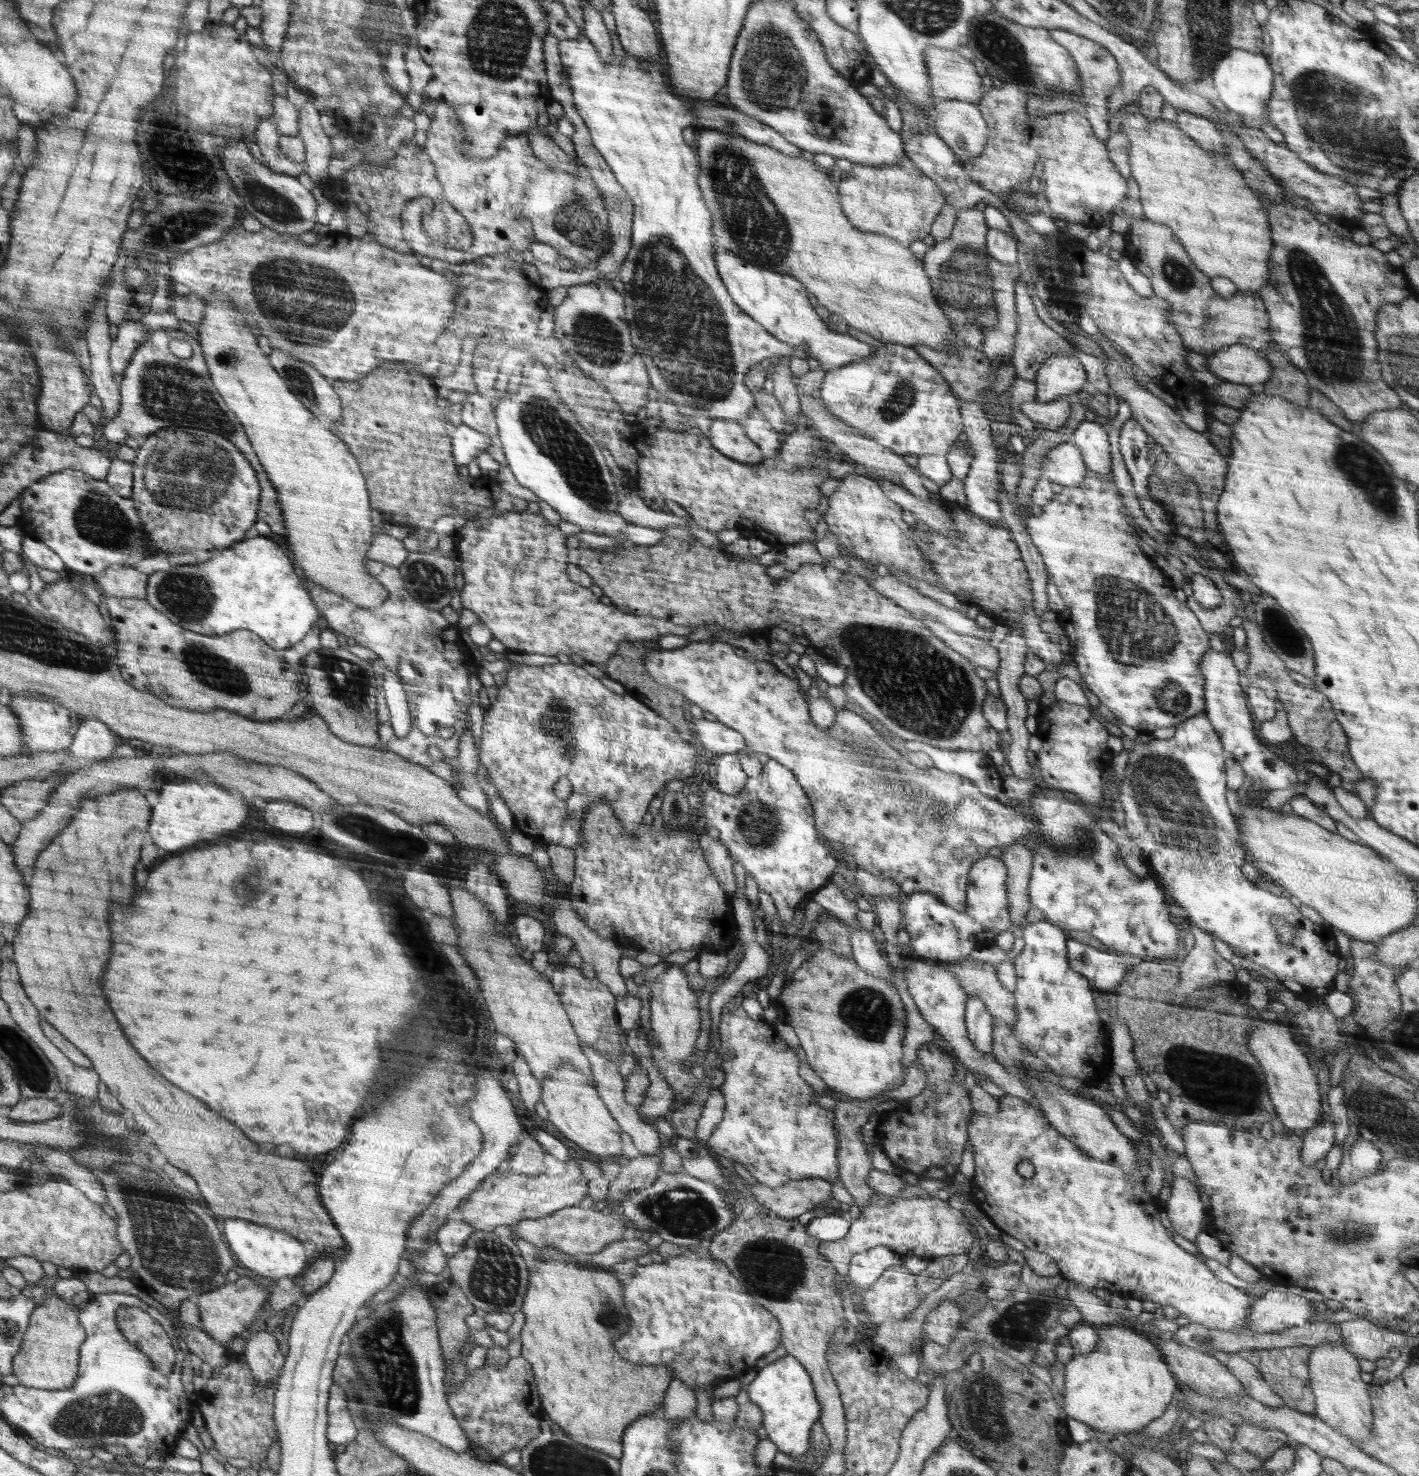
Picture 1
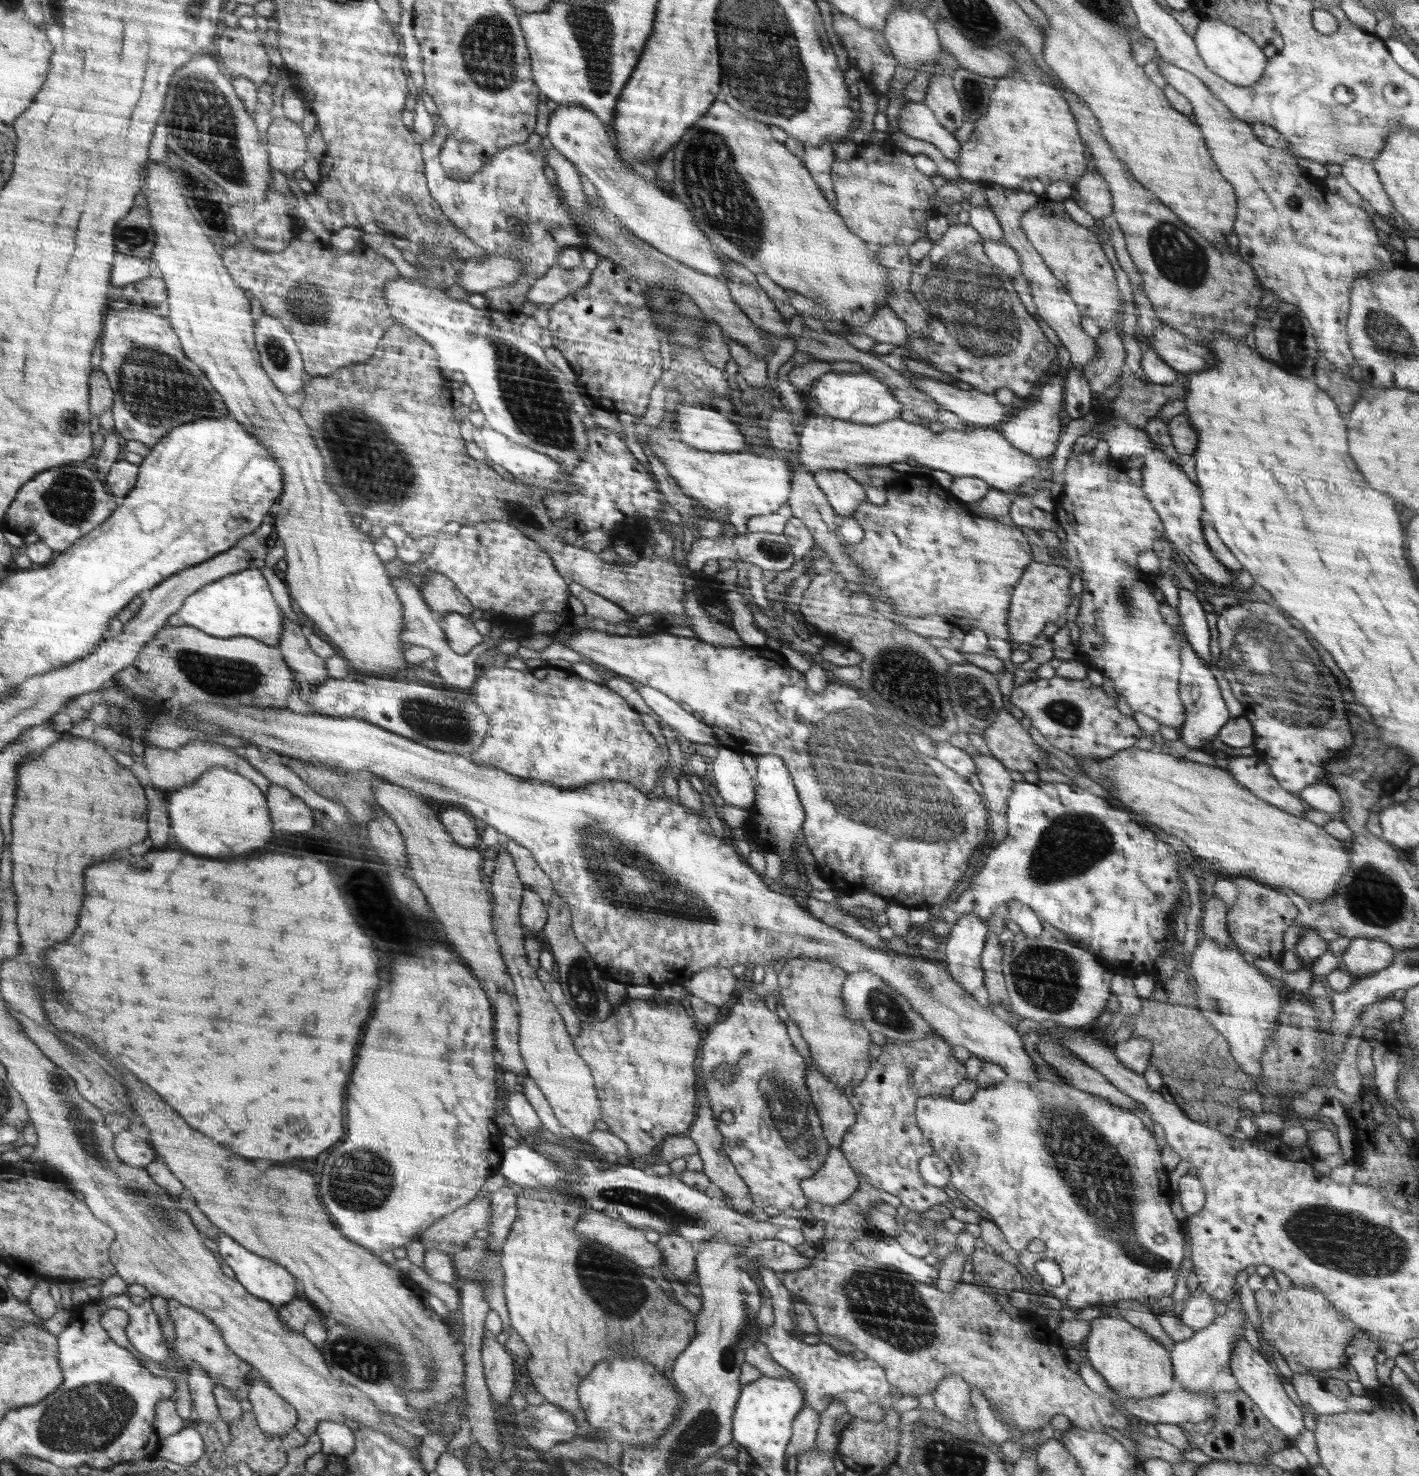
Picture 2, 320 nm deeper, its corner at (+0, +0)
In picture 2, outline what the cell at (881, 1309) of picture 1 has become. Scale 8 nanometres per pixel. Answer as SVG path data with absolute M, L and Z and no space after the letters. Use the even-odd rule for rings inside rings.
M864 1181L857 1188L856 1194L843 1203L809 1203L812 1222L824 1222L824 1236L815 1245L817 1251L815 1257L811 1258L811 1265L800 1270L783 1272L781 1283L791 1295L806 1302L810 1313L814 1314L814 1321L818 1322L820 1334L834 1335L854 1345L856 1355L863 1352L863 1356L859 1357L878 1363L885 1371L887 1382L891 1386L897 1386L904 1396L930 1394L937 1390L938 1383L942 1383L948 1375L960 1375L971 1391L972 1388L977 1388L988 1399L991 1408L997 1408L1005 1418L1009 1418L1006 1421L1017 1424L1022 1430L1043 1428L1055 1414L1064 1414L1071 1421L1072 1427L1105 1433L1108 1426L1116 1428L1122 1435L1136 1442L1130 1429L1136 1427L1137 1422L1112 1404L1109 1398L1096 1394L1076 1372L1068 1368L1061 1338L1050 1330L1046 1331L1045 1324L1035 1312L1029 1316L1024 1314L1019 1322L1014 1321L994 1298L992 1293L997 1292L987 1284L980 1283L989 1293L978 1287L979 1282L959 1282L952 1296L946 1296L946 1293L936 1290L935 1286L926 1286L922 1281L914 1284L908 1275L894 1278L894 1267L869 1259L853 1249L851 1242L855 1238L876 1240L885 1235L868 1223L866 1214L873 1209L875 1202L902 1209L897 1196ZM902 1286L908 1290L896 1292Z

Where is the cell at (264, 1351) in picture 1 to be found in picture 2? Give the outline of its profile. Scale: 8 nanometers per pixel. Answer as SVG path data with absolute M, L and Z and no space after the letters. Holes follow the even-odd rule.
M262 1376L256 1378L248 1386L248 1399L252 1404L252 1415L260 1425L262 1433L268 1437L284 1438L295 1428L298 1422L297 1410L279 1394L276 1394Z

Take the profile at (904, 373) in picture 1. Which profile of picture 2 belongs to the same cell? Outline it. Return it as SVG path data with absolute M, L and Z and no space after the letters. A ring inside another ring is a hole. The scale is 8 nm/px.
M830 372L812 387L816 402L823 414L860 425L882 424L900 418L905 406L890 393L889 386L870 373Z

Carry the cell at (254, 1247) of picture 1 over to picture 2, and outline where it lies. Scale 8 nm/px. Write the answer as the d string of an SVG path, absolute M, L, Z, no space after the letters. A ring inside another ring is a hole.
M220 1236L218 1240L218 1248L214 1248L222 1259L223 1264L228 1264L234 1271L236 1280L254 1296L269 1301L270 1305L274 1308L281 1309L282 1306L286 1306L286 1302L290 1302L294 1298L294 1286L296 1286L296 1280L294 1280L293 1273L290 1273L288 1269L282 1265L266 1258L264 1256L256 1256L252 1252L248 1252L248 1248L242 1248L238 1242L234 1242L230 1236Z

